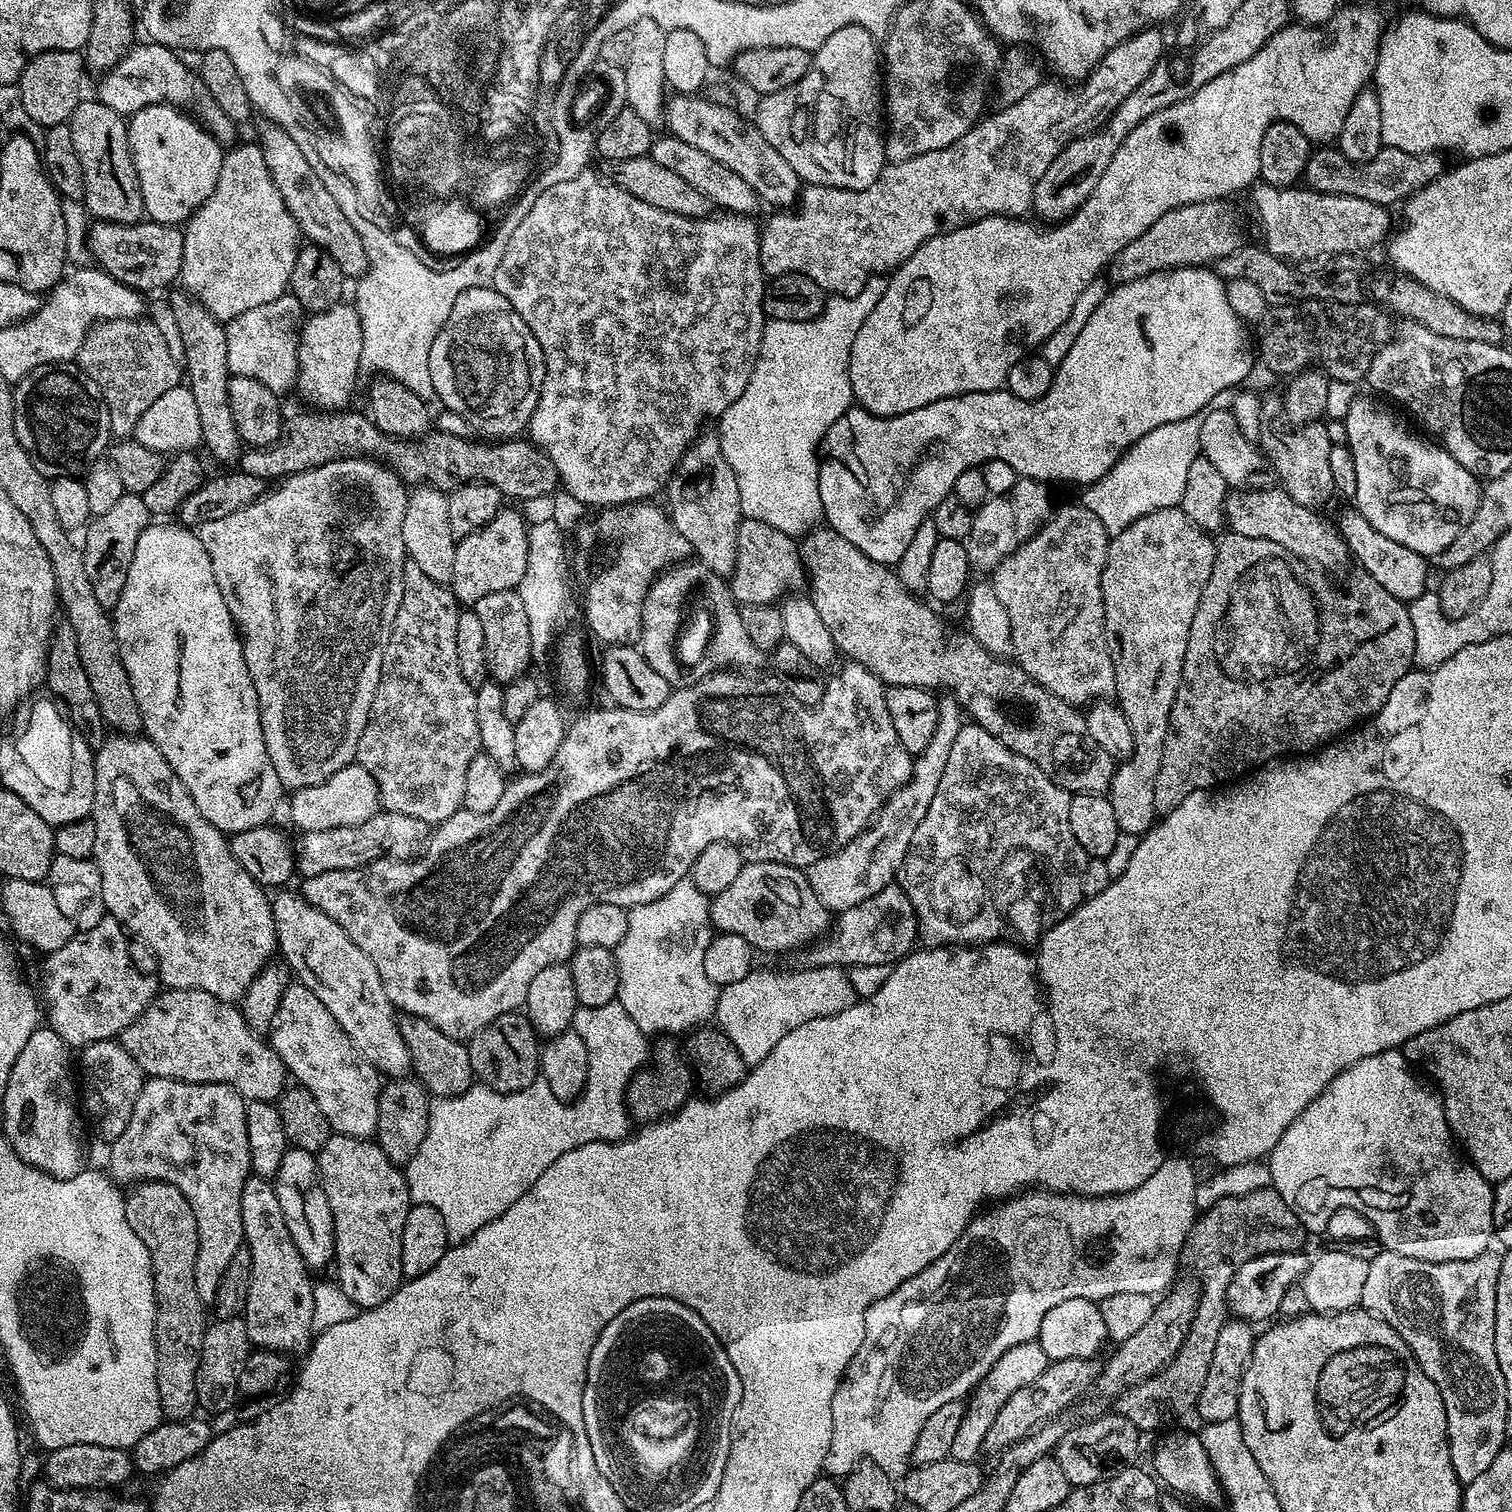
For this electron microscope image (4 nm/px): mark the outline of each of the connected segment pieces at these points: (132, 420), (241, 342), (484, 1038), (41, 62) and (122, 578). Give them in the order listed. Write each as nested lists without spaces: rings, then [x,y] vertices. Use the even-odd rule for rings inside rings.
[[[151,319],[101,320],[89,328],[82,346],[78,350],[75,363],[102,390],[106,410],[112,427],[111,435],[128,438],[135,433],[138,418],[166,390],[174,390],[182,380],[181,365],[170,358],[166,338]]]
[[[285,294],[274,298],[274,302],[254,306],[254,310],[246,310],[246,314],[238,314],[238,318],[227,321],[224,333],[229,373],[242,378],[254,378],[262,382],[266,390],[277,394],[292,392],[297,387],[298,346],[305,316],[298,298]]]
[[[523,1011],[507,1012],[490,1022],[467,1041],[472,1075],[495,1092],[521,1092],[540,1076],[541,1041]],[[537,1040],[537,1041],[536,1041]]]
[[[43,52],[32,57],[18,81],[19,107],[33,125],[41,124],[44,130],[68,123],[82,99],[80,87],[84,84],[84,72],[86,65],[80,52]]]
[[[125,492],[111,510],[95,517],[83,529],[82,551],[86,575],[90,577],[90,586],[103,608],[114,610],[118,606],[122,598],[122,586],[126,586],[126,578],[130,574],[130,562],[134,562],[134,546],[138,546],[138,538],[142,538],[142,530],[146,530],[149,523],[143,495]]]

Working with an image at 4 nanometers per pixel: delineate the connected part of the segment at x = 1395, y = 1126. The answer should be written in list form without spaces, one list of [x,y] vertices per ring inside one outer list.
[[[1391,1048],[1385,1052],[1374,1054],[1370,1058],[1362,1058],[1357,1064],[1351,1064],[1346,1070],[1342,1070],[1328,1083],[1328,1089],[1278,1138],[1274,1150],[1267,1157],[1268,1172],[1272,1175],[1271,1187],[1284,1199],[1286,1206],[1294,1210],[1294,1214],[1305,1226],[1309,1233],[1320,1232],[1328,1224],[1328,1219],[1335,1212],[1340,1212],[1343,1208],[1349,1208],[1352,1212],[1361,1212],[1366,1219],[1372,1223],[1375,1239],[1389,1252],[1397,1252],[1406,1258],[1414,1258],[1418,1262],[1462,1262],[1470,1258],[1478,1258],[1478,1254],[1489,1251],[1494,1240],[1494,1229],[1492,1227],[1492,1211],[1494,1210],[1494,1188],[1489,1184],[1482,1174],[1458,1151],[1454,1143],[1452,1131],[1448,1128],[1448,1119],[1444,1117],[1444,1101],[1437,1089],[1431,1083],[1423,1084],[1414,1071],[1413,1065],[1409,1064],[1403,1051]]]

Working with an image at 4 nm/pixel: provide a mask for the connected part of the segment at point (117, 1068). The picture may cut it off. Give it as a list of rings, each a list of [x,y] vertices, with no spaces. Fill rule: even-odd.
[[[115,1039],[87,1044],[78,1056],[78,1100],[91,1131],[93,1128],[105,1142],[116,1140],[118,1134],[126,1130],[126,1122],[130,1122],[130,1114],[134,1114],[134,1102],[138,1102],[138,1094],[142,1090],[145,1079],[138,1062],[134,1062],[132,1055]]]

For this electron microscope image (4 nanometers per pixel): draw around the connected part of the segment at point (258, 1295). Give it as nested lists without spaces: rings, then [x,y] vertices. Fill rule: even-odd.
[[[249,1175],[248,1181],[242,1186],[242,1230],[244,1244],[250,1254],[250,1286],[246,1294],[246,1306],[242,1319],[246,1326],[249,1345],[260,1350],[270,1352],[307,1353],[313,1339],[312,1319],[314,1318],[313,1277],[310,1278],[310,1269],[304,1263],[302,1254],[298,1254],[298,1246],[294,1246],[294,1238],[290,1238],[290,1230],[286,1226],[286,1217],[282,1215],[282,1202],[278,1202],[276,1185],[267,1176]]]

